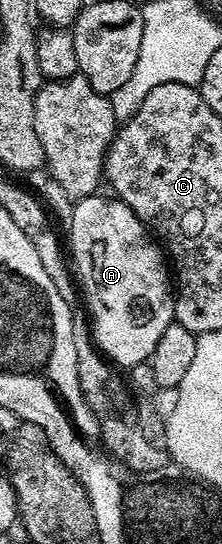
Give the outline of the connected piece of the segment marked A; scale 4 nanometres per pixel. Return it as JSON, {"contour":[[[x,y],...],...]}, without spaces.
{"contour":[[[110,195],[102,196],[83,197],[75,204],[78,206],[70,217],[68,253],[72,258],[73,272],[81,288],[82,285],[84,287],[86,295],[84,305],[92,318],[92,334],[97,348],[115,366],[118,364],[131,367],[149,362],[151,355],[154,354],[156,343],[160,343],[160,335],[164,335],[164,327],[168,327],[174,321],[175,294],[172,292],[172,277],[168,272],[168,261],[159,242],[123,201]]]}

